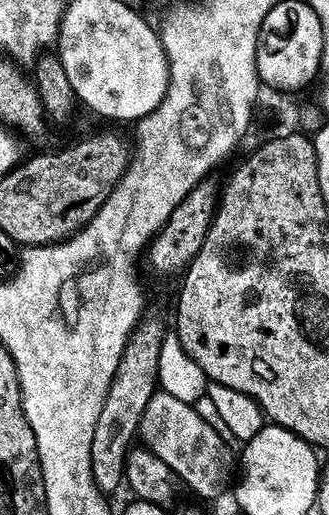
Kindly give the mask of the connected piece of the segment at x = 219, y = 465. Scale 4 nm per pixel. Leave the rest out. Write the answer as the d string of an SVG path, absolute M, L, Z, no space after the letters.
M158 390L153 396L153 400L147 405L147 409L141 418L141 429L139 432L140 442L151 453L155 453L155 457L159 457L159 461L163 461L163 465L167 465L175 474L182 484L185 483L198 495L201 499L217 499L225 490L230 487L235 479L235 459L233 463L234 448L223 441L223 437L219 437L219 433L215 433L215 429L211 429L211 425L207 425L207 421L203 421L203 417L199 417L196 406L192 403L184 403L178 401L176 397L171 397L167 392Z

